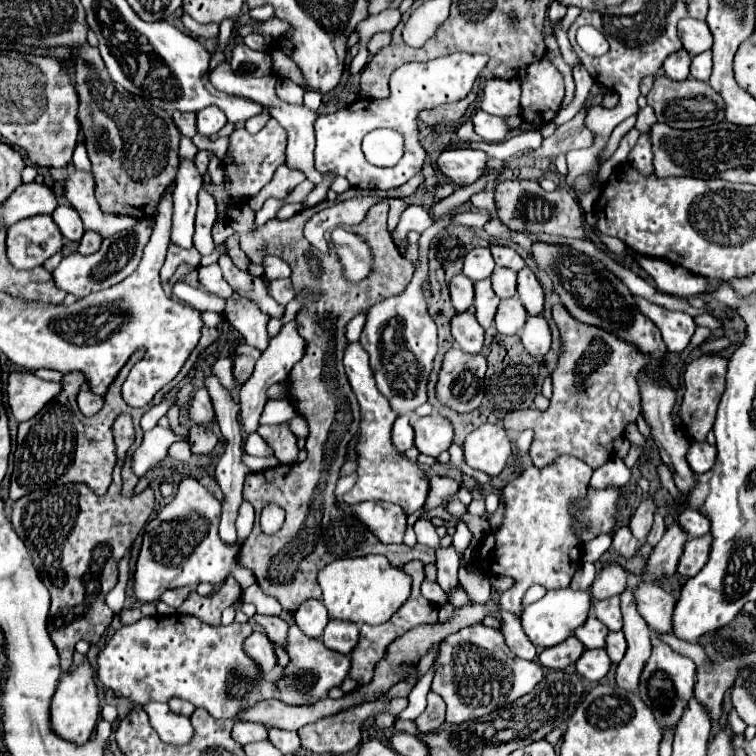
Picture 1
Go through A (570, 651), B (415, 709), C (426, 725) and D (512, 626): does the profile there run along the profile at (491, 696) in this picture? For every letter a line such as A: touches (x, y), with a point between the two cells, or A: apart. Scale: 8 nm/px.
A: touches (540, 664)
B: touches (432, 677)
C: touches (443, 702)
D: touches (511, 652)

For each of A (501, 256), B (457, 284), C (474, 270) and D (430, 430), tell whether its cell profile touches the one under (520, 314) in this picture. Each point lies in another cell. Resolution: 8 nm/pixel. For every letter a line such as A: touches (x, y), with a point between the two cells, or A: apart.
A: apart
B: apart
C: apart
D: apart

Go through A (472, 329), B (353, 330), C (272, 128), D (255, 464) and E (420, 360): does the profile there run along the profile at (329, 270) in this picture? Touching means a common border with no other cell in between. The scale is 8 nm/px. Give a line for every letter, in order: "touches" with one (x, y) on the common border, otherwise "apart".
A: apart
B: touches (347, 323)
C: touches (233, 205)
D: touches (266, 469)
E: touches (393, 295)

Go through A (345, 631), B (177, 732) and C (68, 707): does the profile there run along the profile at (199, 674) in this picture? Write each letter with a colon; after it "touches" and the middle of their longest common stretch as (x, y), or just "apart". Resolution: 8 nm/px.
A: apart
B: touches (156, 701)
C: touches (97, 677)

